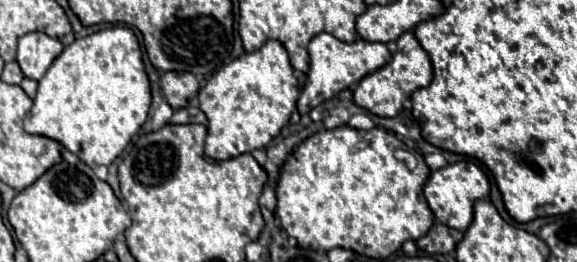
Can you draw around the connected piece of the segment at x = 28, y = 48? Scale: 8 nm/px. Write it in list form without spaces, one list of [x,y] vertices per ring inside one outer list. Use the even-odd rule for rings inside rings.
[[[27,33],[19,39],[17,63],[25,77],[41,79],[55,57],[63,51],[63,43],[45,33]]]

